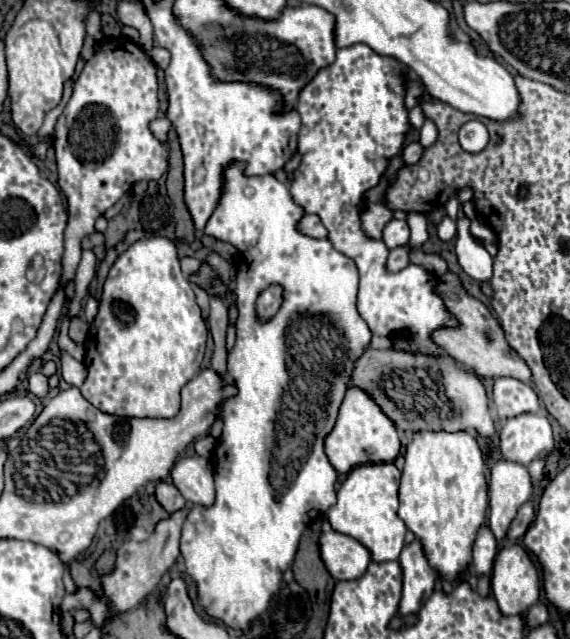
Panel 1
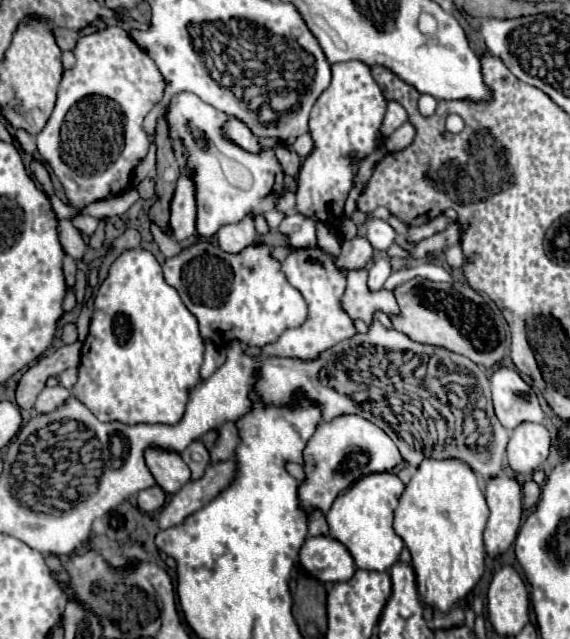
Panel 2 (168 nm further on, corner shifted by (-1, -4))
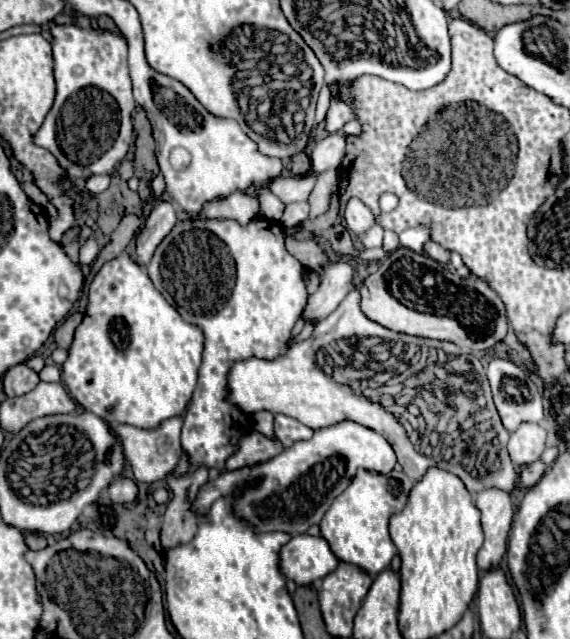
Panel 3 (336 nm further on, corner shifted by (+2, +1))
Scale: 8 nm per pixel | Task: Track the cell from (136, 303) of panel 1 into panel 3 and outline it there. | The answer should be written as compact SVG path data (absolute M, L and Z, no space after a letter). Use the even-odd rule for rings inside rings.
M122 252L114 260L106 262L90 284L84 320L76 328L68 358L62 364L62 382L66 384L68 394L84 410L100 416L110 426L130 424L152 430L164 420L180 416L186 410L198 380L202 350L202 330L186 324L178 312L166 304L164 296L154 288L154 284L150 284L146 270L138 268L138 264L126 252Z

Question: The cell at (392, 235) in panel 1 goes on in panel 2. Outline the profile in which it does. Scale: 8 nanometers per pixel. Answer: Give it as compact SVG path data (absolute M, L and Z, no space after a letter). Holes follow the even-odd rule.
M381 219L367 221L365 235L369 237L369 243L375 249L379 249L379 251L387 251L395 243L395 239L397 239L395 229L387 221L381 221Z

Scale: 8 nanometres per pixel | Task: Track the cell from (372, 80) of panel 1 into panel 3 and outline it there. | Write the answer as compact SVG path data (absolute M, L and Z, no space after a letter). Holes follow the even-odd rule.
M332 98L330 110L328 110L328 114L326 114L326 130L328 130L328 132L336 132L336 130L340 130L348 120L354 120L354 108L350 108L350 104L346 104L344 100Z

